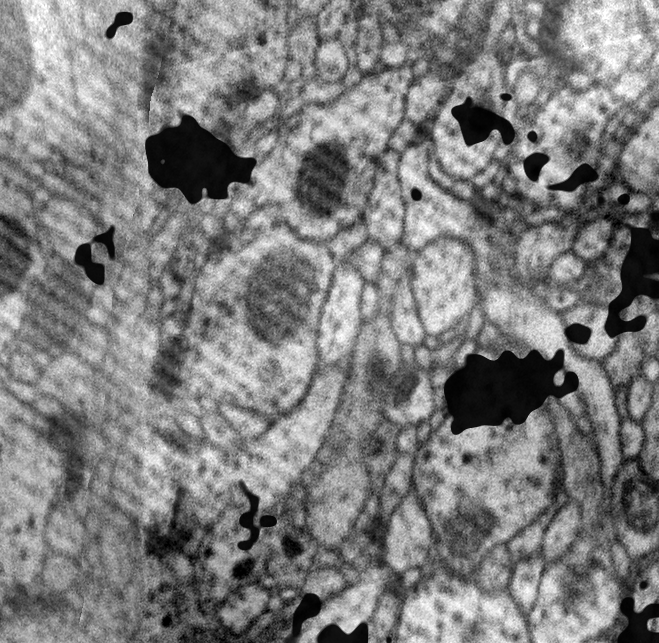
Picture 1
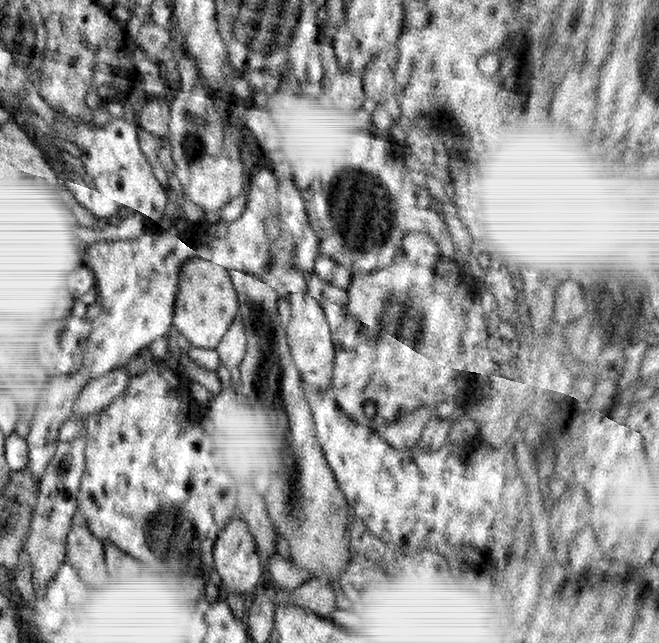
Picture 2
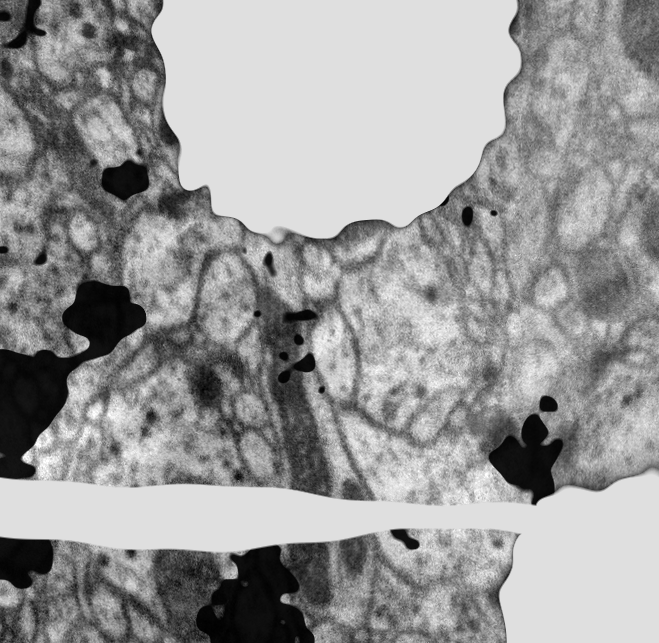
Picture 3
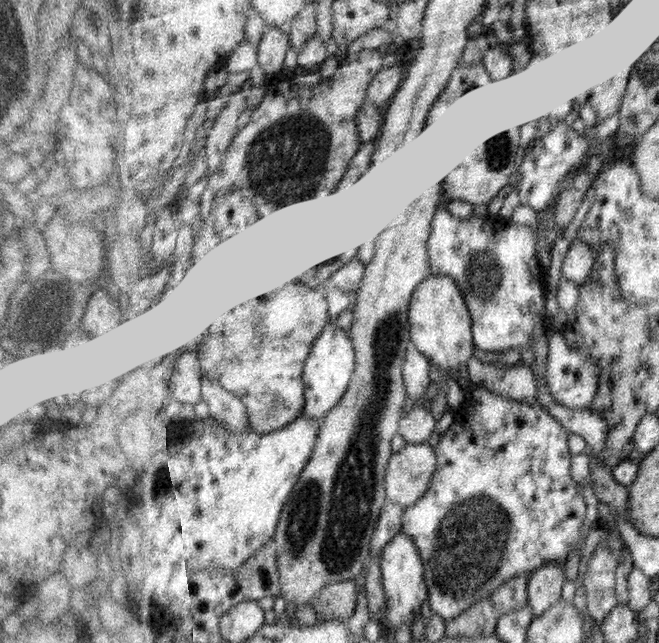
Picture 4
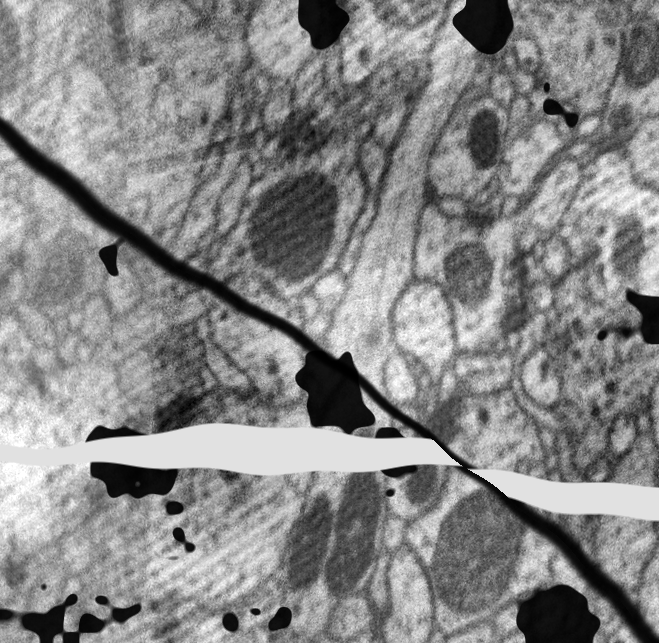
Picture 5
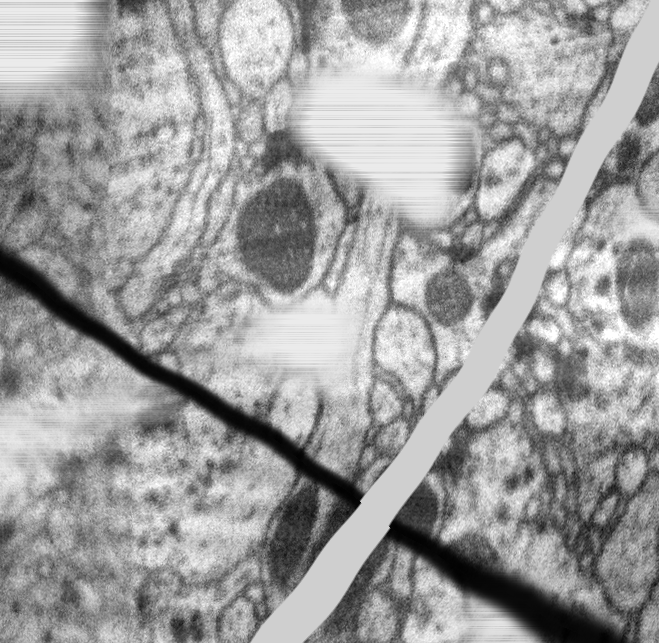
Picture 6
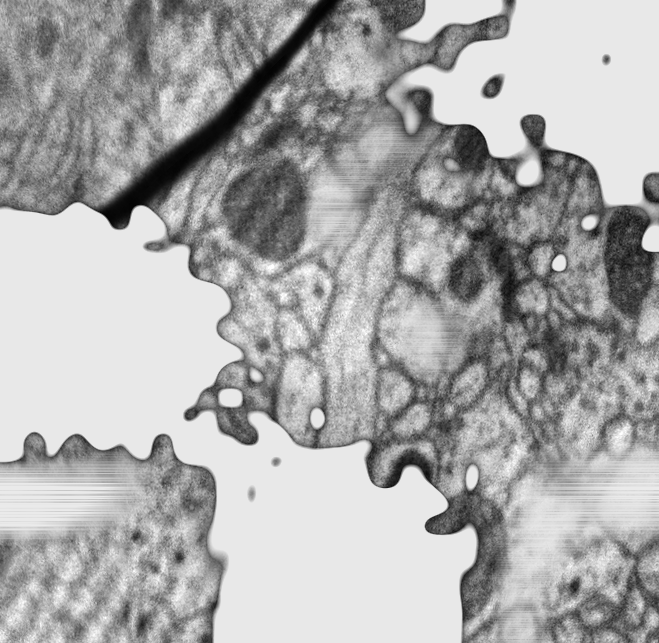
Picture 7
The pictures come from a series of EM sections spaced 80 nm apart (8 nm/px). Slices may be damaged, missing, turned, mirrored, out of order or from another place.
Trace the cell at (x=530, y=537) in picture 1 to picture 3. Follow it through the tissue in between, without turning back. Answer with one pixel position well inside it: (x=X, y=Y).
(x=141, y=628)

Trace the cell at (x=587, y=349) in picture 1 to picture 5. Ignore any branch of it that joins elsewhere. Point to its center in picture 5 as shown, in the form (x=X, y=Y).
(x=540, y=380)

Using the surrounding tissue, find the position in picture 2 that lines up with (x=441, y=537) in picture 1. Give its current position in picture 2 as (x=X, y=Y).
(x=202, y=548)

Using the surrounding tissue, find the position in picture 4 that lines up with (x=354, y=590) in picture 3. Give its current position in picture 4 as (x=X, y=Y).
(x=303, y=550)

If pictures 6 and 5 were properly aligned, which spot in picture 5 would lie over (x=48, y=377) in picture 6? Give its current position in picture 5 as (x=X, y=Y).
(x=75, y=386)

